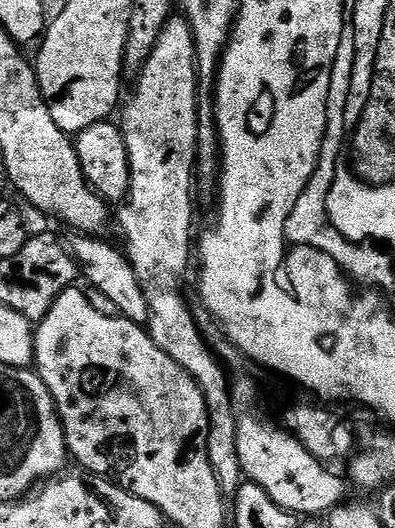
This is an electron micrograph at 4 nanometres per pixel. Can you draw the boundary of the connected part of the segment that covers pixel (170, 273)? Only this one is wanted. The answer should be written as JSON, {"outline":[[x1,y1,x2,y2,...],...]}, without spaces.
{"outline":[[173,16,169,18,164,26,163,32,158,36,158,42,154,44,154,50,150,52,150,58,146,60,146,64,140,70,138,77,135,79,136,87,132,90,132,95,123,103,124,115,118,118,118,125,122,136,126,140,126,152,130,156,130,188,128,189,128,196,124,199,120,210,120,234,124,237,122,249,128,256,129,264,134,268,134,276,138,280,138,284,142,288,142,296,146,296,146,308,148,309,148,321,146,329,150,340,154,340,154,344,158,344,158,348,162,348,162,352,166,352,166,356,170,356,170,360,174,360,174,364,178,364,185,372,194,379,198,388,202,392,202,396,206,402,208,409,208,459,210,460,210,468,214,468,214,476,218,476,218,484,220,491,225,496,235,495,236,490,240,487,242,481,242,471,240,469,240,461,238,460,238,446,236,444,236,417,232,411,232,388,230,385,229,371,224,371,225,367,222,365,221,359,214,353,213,347,204,340,203,334,200,332,197,324,192,320,192,312,188,308,187,302,184,300,183,294,180,292,180,281,184,278,184,273,188,270,188,257,193,257,194,254,194,234,192,238,192,194,194,198,194,171,196,168,196,136,198,128,196,127,196,107,198,105,198,79,196,77,196,49,192,40,192,29,183,16]]}

